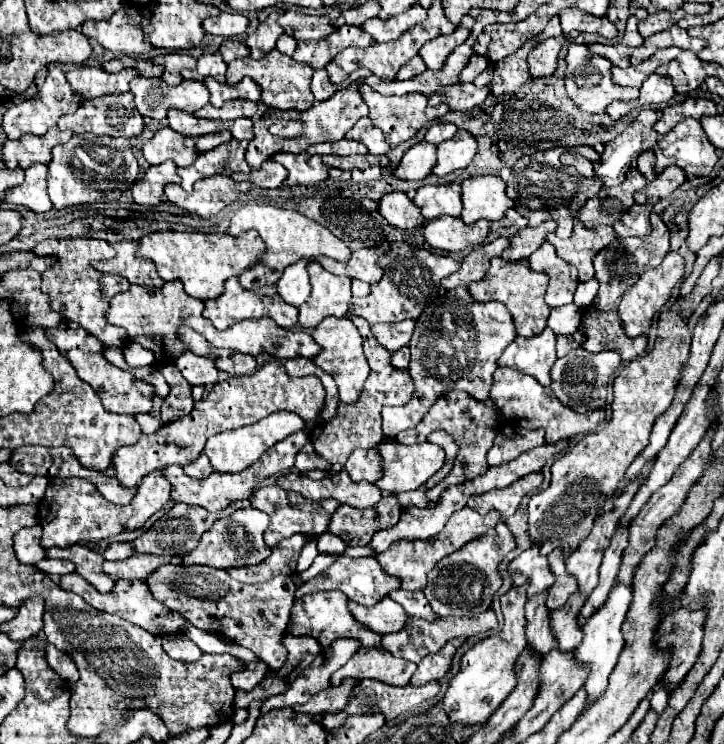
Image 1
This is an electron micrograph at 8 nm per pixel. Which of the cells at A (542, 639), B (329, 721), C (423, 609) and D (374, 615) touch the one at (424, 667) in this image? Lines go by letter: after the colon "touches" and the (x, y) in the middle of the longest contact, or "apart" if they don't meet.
A: apart
B: touches (423, 684)
C: apart
D: apart

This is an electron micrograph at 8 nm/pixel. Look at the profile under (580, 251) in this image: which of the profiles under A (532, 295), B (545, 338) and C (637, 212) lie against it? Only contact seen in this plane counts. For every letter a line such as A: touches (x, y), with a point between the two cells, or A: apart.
A: apart
B: apart
C: touches (614, 232)

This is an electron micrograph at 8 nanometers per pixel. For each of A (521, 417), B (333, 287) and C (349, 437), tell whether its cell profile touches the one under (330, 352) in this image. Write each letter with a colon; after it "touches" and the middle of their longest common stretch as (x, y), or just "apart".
A: apart
B: touches (327, 318)
C: touches (366, 360)

